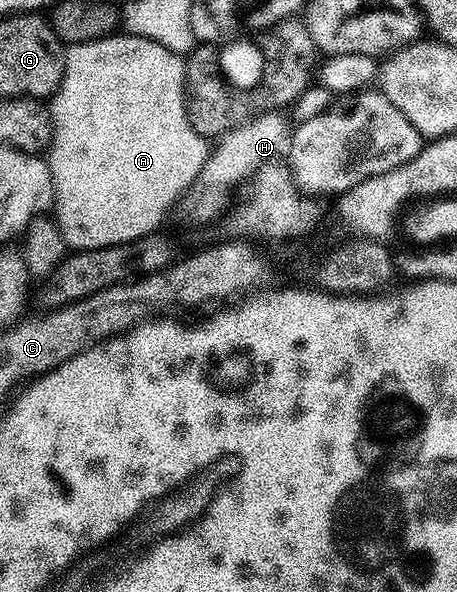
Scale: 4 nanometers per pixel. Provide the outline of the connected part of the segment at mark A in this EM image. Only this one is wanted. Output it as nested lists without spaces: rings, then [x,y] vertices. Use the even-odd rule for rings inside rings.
[[[114,32],[108,38],[69,46],[65,50],[65,71],[57,90],[51,95],[47,109],[49,120],[53,124],[53,138],[47,147],[51,202],[53,198],[53,206],[57,209],[55,223],[61,237],[64,238],[66,247],[74,251],[103,250],[108,246],[134,242],[136,238],[144,238],[145,235],[154,233],[158,229],[157,225],[167,218],[177,199],[193,183],[211,149],[210,143],[191,128],[191,120],[185,111],[185,64],[182,55],[163,48],[163,44],[155,44],[155,40],[147,40],[134,34]]]

